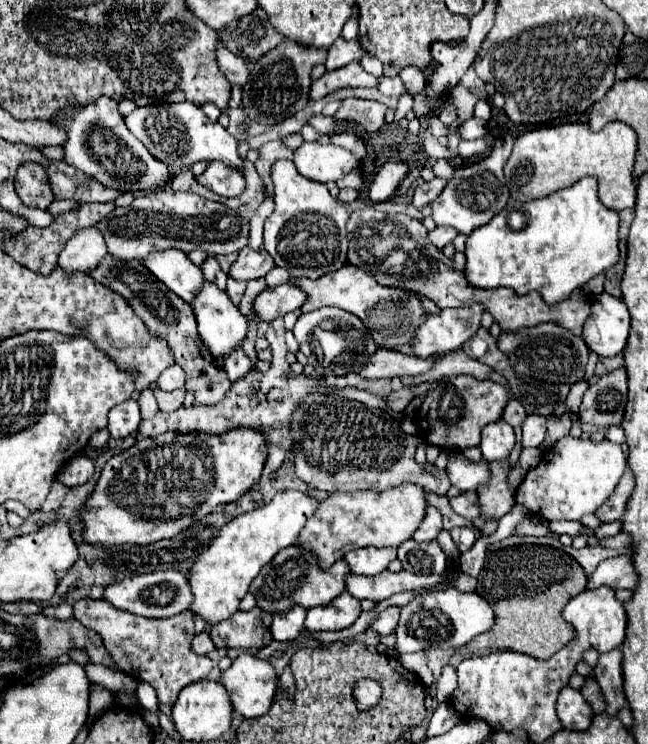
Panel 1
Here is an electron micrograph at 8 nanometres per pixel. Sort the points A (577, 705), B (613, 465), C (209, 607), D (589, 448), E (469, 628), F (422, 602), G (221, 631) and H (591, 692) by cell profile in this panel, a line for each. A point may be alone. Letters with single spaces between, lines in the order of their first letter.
A
B D
C
E F
G
H

